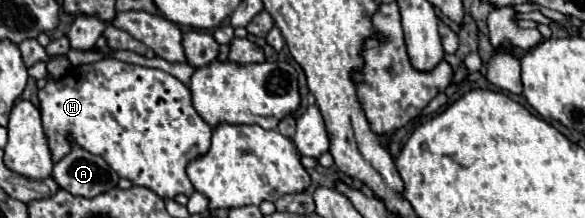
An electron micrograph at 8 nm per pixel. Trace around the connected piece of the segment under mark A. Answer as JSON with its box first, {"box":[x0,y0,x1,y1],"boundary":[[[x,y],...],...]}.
{"box":[52,145,120,197],"boundary":[[[72,145],[70,153],[54,165],[52,177],[62,189],[66,189],[72,195],[80,195],[80,197],[96,197],[100,193],[106,193],[118,187],[118,181],[120,181],[120,175],[114,169],[110,169],[110,165],[100,155],[88,153],[86,149],[80,149],[78,145]]]}

